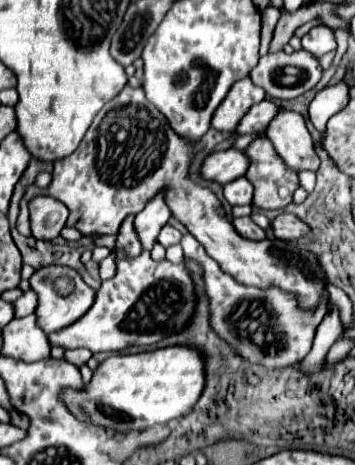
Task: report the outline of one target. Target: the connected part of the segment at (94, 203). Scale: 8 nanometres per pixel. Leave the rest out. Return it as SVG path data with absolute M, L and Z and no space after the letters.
M127 85L117 97L113 97L113 101L103 105L101 113L97 113L89 131L85 133L79 149L73 155L55 161L57 165L53 171L51 185L47 189L39 189L39 187L27 189L25 197L21 199L21 213L17 219L17 231L21 231L23 235L29 235L29 209L27 209L27 205L37 195L49 195L49 197L55 197L61 203L65 203L67 209L71 211L69 221L67 221L69 227L79 229L83 235L93 235L93 233L117 235L125 217L137 215L141 209L145 209L147 201L151 201L157 193L163 191L163 199L165 199L167 207L171 209L171 215L187 227L187 231L205 247L209 257L213 257L225 273L231 273L233 279L237 279L243 285L281 287L285 291L297 293L301 297L303 307L317 305L325 297L325 283L327 283L321 267L317 265L317 259L311 253L303 255L303 253L289 251L287 245L279 239L251 241L251 239L241 237L231 227L231 219L227 219L225 209L223 209L221 201L217 199L217 195L209 187L197 185L189 179L189 165L191 165L193 157L195 157L195 143L183 141L183 137L179 137L171 129L171 125L165 121L163 113L147 101L141 87Z

